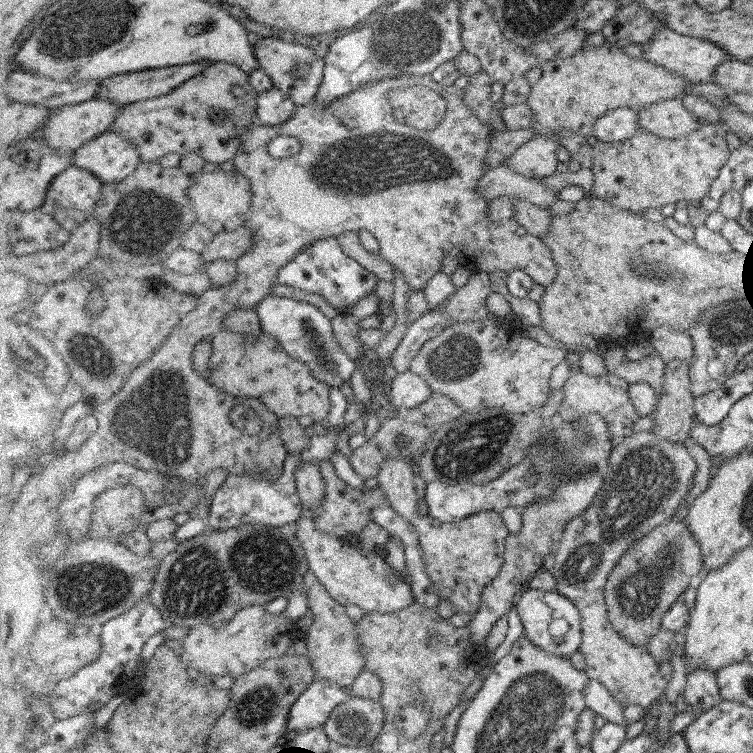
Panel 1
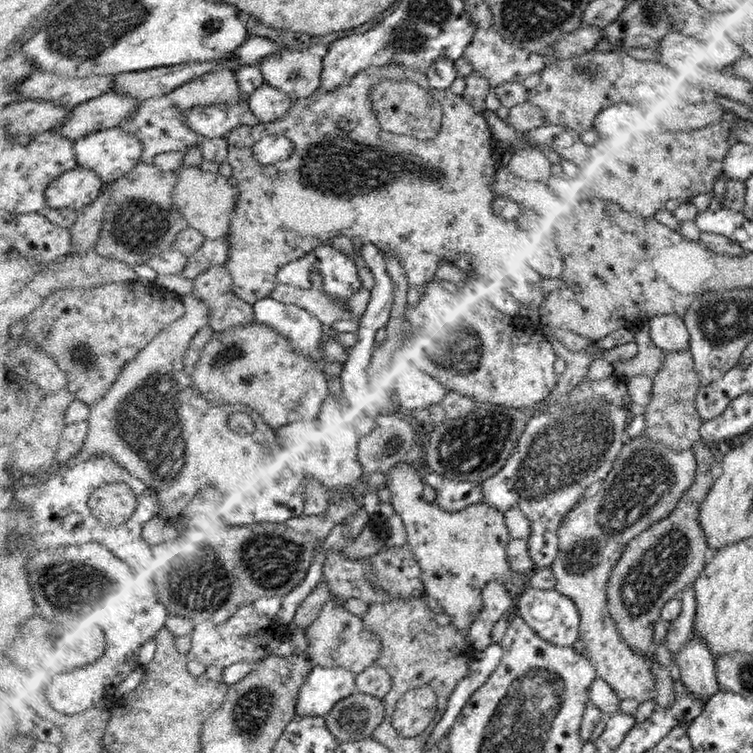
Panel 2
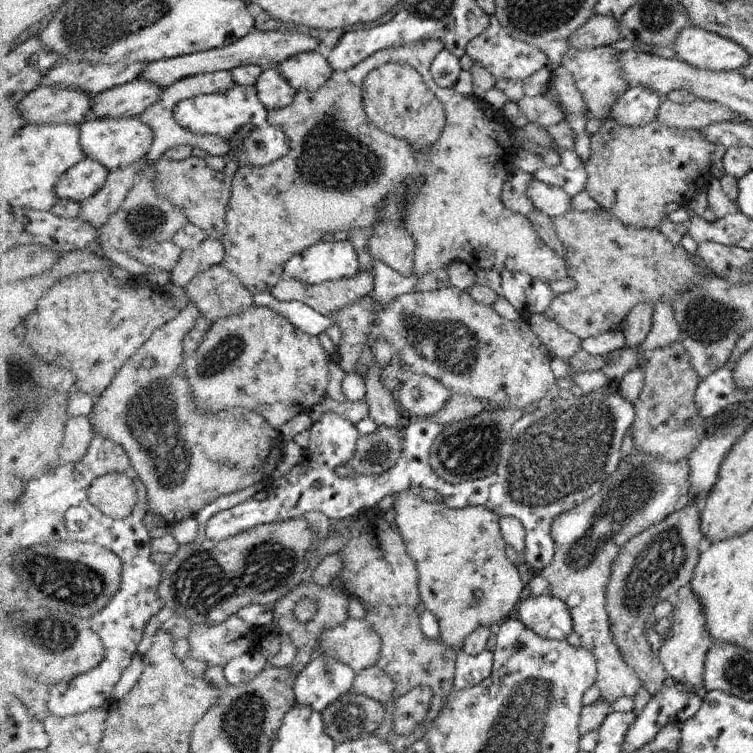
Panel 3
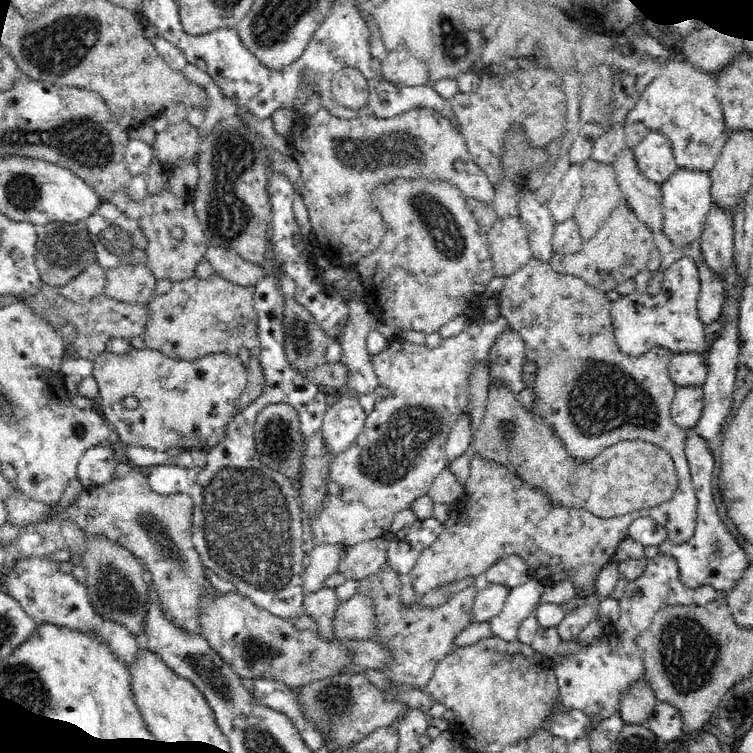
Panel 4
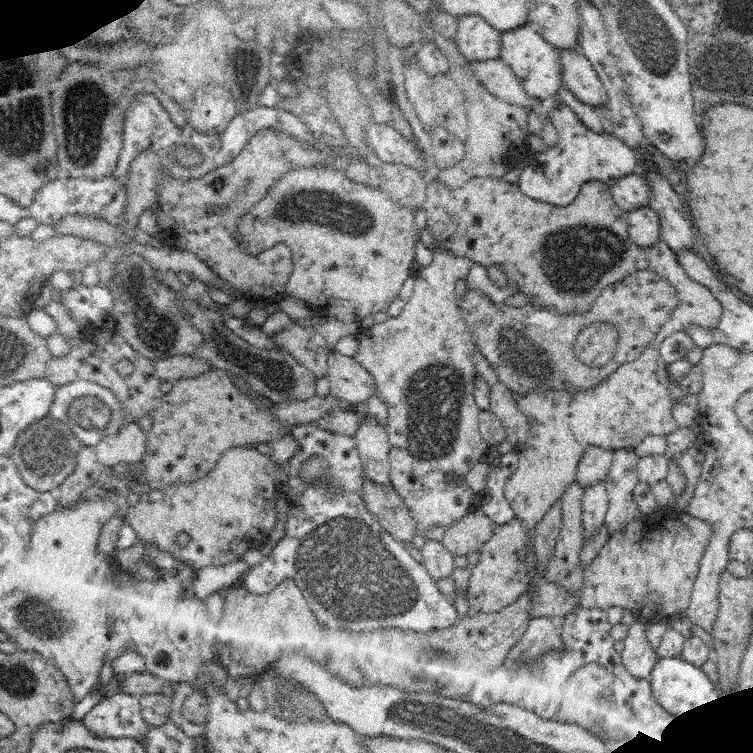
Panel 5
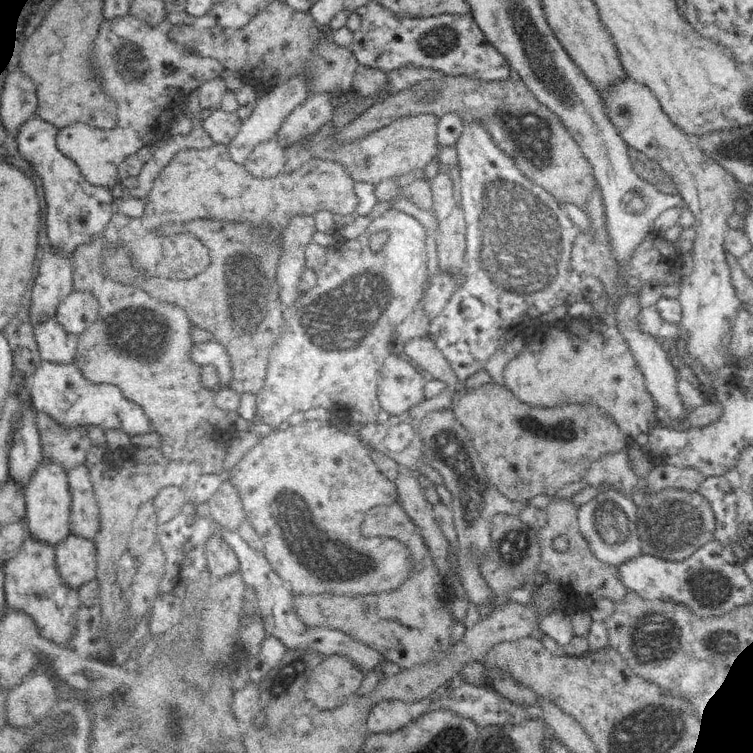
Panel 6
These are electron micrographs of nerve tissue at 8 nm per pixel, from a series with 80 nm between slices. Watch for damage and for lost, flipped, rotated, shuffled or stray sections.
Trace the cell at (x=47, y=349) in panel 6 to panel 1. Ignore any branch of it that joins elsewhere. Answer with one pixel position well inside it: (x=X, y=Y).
(x=275, y=108)

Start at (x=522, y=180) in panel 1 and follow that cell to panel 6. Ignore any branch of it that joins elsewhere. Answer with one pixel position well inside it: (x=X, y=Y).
(x=317, y=111)

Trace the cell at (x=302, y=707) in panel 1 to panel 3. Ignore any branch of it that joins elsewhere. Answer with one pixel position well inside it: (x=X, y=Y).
(x=323, y=681)

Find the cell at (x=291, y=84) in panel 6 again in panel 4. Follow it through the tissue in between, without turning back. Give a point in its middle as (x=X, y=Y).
(x=522, y=601)

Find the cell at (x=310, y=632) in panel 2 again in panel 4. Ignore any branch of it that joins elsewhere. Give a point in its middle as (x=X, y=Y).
(x=131, y=285)

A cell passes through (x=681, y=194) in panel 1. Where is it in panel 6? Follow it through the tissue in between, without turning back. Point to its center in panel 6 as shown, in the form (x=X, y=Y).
(x=281, y=42)

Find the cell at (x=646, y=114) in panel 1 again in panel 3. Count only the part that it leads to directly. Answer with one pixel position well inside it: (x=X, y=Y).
(x=699, y=114)

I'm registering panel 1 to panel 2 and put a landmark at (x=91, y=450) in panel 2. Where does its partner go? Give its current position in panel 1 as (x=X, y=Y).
(x=95, y=447)

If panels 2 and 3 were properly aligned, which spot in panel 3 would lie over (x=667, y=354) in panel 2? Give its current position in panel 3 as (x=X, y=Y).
(x=663, y=357)

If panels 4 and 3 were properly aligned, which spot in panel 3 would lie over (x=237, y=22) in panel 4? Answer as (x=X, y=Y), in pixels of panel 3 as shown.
(x=80, y=615)

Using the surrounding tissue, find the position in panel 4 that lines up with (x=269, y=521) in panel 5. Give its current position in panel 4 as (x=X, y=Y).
(x=208, y=437)

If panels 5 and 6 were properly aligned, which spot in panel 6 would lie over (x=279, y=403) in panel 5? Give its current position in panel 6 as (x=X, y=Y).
(x=465, y=414)

